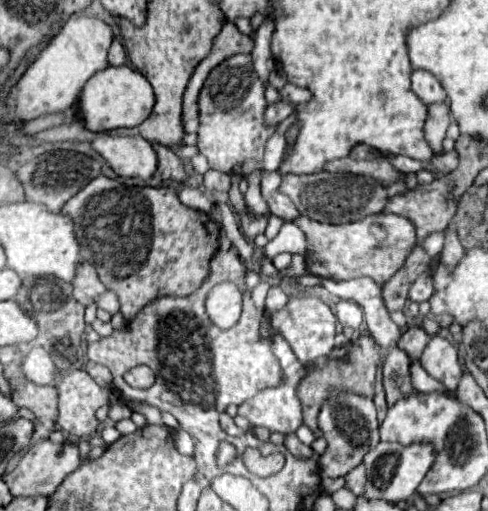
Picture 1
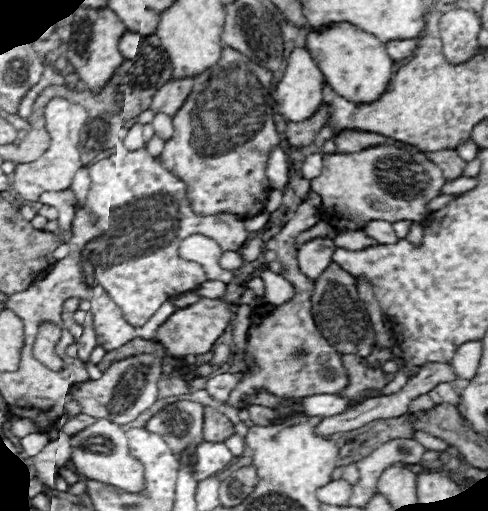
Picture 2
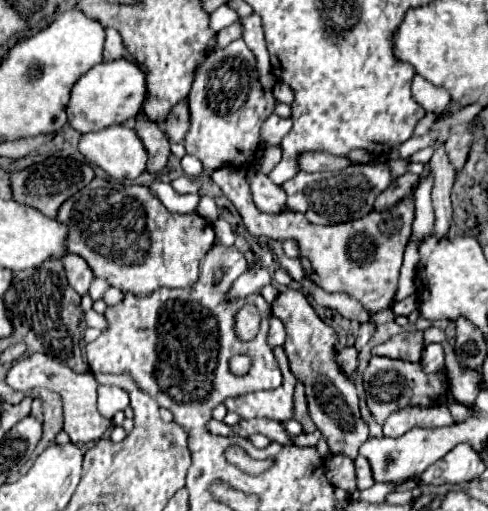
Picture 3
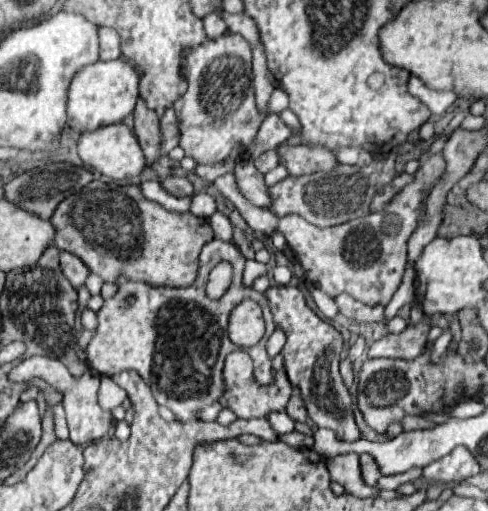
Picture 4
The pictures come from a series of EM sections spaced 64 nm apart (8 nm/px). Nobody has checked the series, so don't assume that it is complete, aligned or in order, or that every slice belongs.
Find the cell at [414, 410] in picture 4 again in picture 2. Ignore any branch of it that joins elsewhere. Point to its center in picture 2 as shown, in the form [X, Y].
[179, 424]

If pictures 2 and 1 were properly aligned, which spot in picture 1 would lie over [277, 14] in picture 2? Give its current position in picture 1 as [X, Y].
[45, 153]

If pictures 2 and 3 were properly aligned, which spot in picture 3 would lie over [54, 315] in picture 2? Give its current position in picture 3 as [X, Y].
[224, 442]

